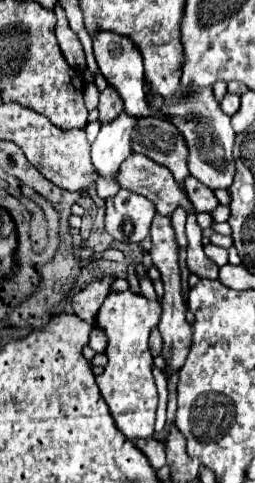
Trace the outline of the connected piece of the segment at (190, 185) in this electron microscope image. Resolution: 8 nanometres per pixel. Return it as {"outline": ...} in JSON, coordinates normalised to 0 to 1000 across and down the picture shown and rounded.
{"outline":[[[733,366],[733,375],[725,375],[725,400],[749,412],[765,437],[827,441],[859,424],[843,400],[827,391],[804,391],[804,383],[788,383],[780,375],[765,375],[765,366]]]}

